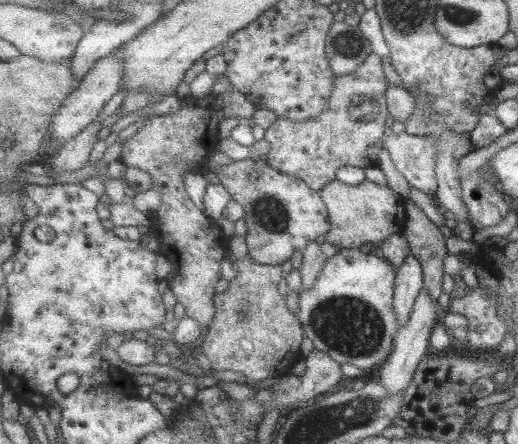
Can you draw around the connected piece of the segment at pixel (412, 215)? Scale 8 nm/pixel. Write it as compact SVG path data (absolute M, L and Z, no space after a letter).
M409 198L405 199L405 224L403 231L411 252L423 268L423 286L438 308L438 297L442 294L442 260L449 254L446 237L440 228Z

